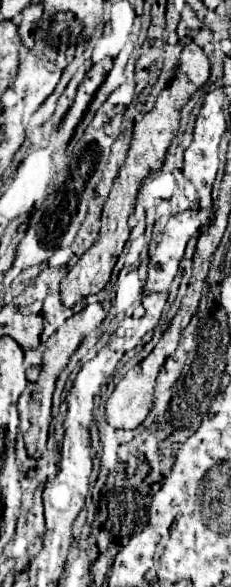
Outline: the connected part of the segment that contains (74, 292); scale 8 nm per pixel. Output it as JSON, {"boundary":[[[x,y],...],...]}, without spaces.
{"boundary":[[[189,42],[185,44],[183,52],[181,52],[181,60],[175,72],[173,82],[157,96],[157,102],[153,106],[151,112],[147,112],[137,124],[135,124],[135,132],[133,132],[133,142],[129,146],[125,164],[121,166],[113,190],[109,194],[109,200],[103,206],[103,216],[101,216],[101,228],[97,242],[79,258],[79,262],[69,270],[69,274],[61,280],[61,302],[63,306],[71,308],[73,304],[77,304],[79,300],[83,300],[89,294],[97,294],[99,290],[105,288],[105,284],[109,282],[111,270],[129,238],[129,216],[133,214],[135,208],[135,198],[139,192],[141,182],[157,172],[163,162],[165,162],[165,154],[167,148],[171,146],[171,140],[175,138],[177,130],[179,130],[179,116],[181,116],[181,108],[187,104],[187,100],[209,80],[209,60],[205,56],[205,52]]]}

